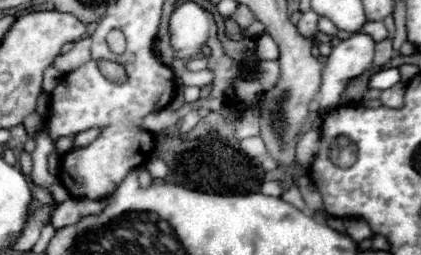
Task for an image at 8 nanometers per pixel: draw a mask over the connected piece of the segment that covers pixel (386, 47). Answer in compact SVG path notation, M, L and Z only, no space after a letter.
M381 40L375 44L375 58L373 58L373 66L381 68L385 66L389 60L393 58L393 48L391 48L391 40Z

